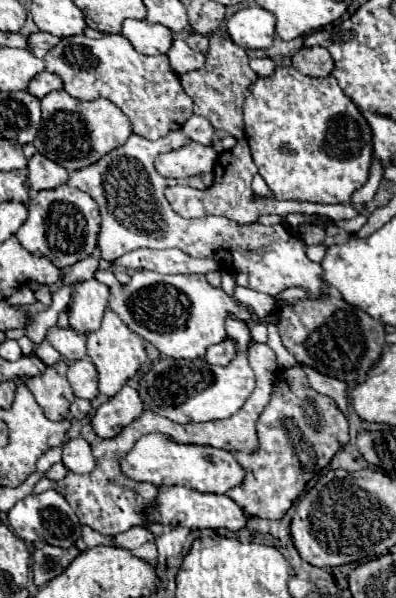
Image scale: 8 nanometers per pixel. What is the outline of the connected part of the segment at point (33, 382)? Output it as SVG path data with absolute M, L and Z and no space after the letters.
M63 360L55 362L53 366L47 366L43 374L23 378L25 386L35 396L37 404L41 406L43 414L49 420L69 420L69 404L75 400L71 386L67 382L67 364Z

